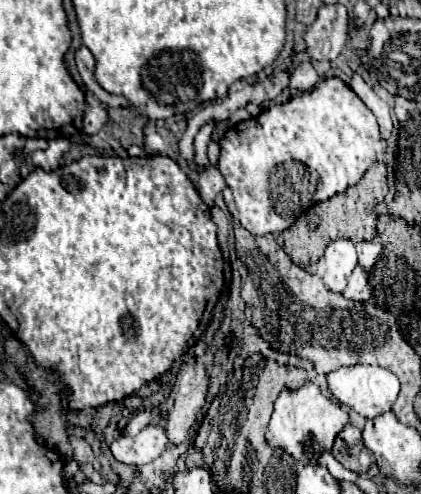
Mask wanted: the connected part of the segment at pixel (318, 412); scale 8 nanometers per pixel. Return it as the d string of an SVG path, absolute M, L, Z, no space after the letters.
M306 383L298 391L282 391L282 395L276 399L274 413L266 431L266 441L270 447L286 451L292 459L302 461L304 465L316 465L320 453L332 449L336 435L344 429L346 423L348 411L324 397L316 385Z

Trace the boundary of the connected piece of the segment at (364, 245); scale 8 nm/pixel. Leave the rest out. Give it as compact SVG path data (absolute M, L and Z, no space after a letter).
M374 239L372 243L360 241L360 243L356 243L356 251L358 251L358 263L360 263L366 271L370 271L372 265L376 263L376 259L378 259L382 247L380 247L380 243L378 243L376 239Z

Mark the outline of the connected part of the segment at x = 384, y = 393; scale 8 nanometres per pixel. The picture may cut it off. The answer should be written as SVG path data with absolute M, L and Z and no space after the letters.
M350 365L350 367L340 367L336 371L326 373L328 389L330 393L346 407L354 409L366 419L372 419L376 415L382 415L384 411L390 411L398 393L400 393L400 381L396 375L382 367L370 367L370 365Z

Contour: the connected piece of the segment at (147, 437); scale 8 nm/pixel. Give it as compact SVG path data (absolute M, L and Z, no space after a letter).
M148 425L134 437L122 435L120 439L116 439L110 445L110 451L118 461L140 467L154 461L166 449L166 445L168 445L168 439L164 435L164 427Z

